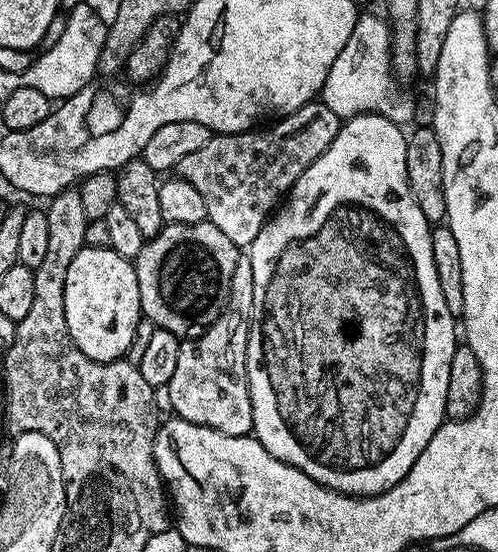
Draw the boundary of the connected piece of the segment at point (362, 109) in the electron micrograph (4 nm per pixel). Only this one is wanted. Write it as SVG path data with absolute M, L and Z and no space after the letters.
M361 16L356 21L354 32L350 32L346 48L338 52L338 60L330 67L330 76L326 76L326 84L320 89L318 98L341 120L359 114L380 114L404 128L416 110L410 99L400 98L400 90L396 87L398 79L392 73L392 31L389 23L380 18Z

